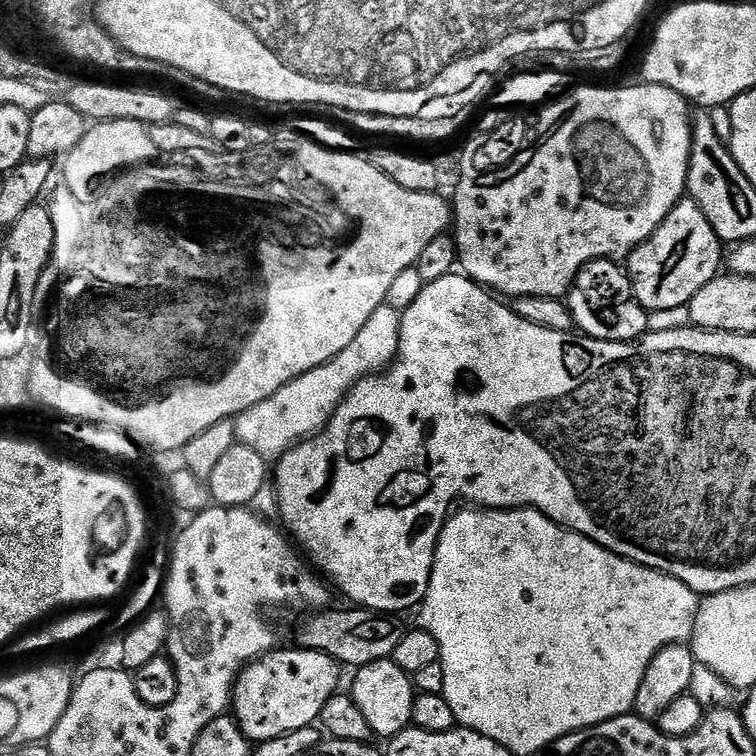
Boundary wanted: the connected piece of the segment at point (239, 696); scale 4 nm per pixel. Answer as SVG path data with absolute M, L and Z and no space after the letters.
M291 646L285 652L273 650L252 661L236 679L230 712L250 742L282 738L294 730L311 728L319 721L322 706L337 695L341 665L321 652Z

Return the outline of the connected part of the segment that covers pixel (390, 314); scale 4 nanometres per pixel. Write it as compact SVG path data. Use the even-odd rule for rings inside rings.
M387 306L374 310L366 326L358 330L358 338L354 338L354 342L350 342L350 346L346 346L342 354L286 382L286 386L282 386L278 394L250 406L250 410L235 417L237 441L250 446L250 450L255 450L265 462L275 462L300 441L321 432L330 417L335 414L336 407L344 400L345 394L359 380L384 371L396 359L400 341L400 318L401 313Z

